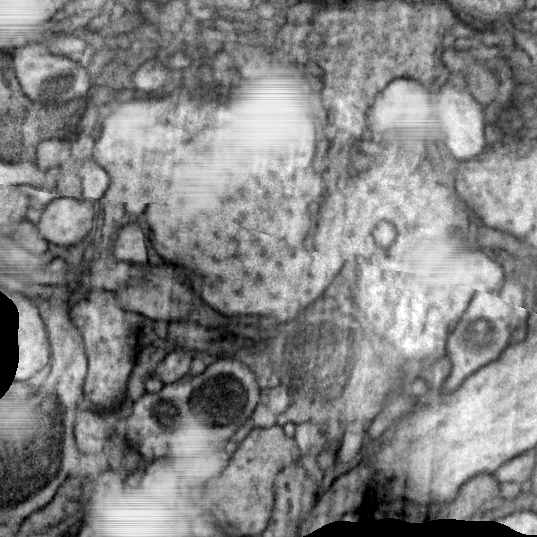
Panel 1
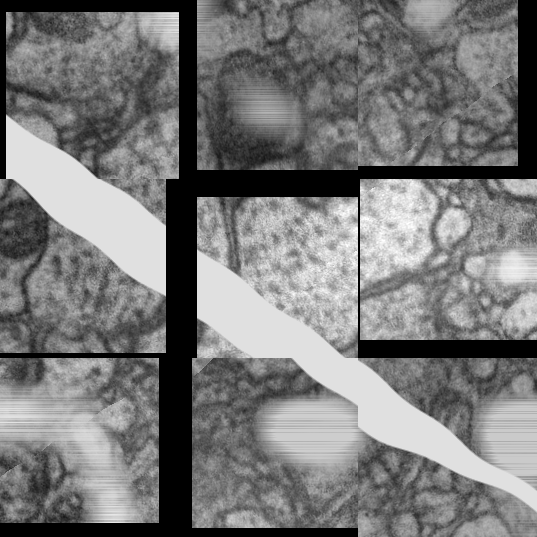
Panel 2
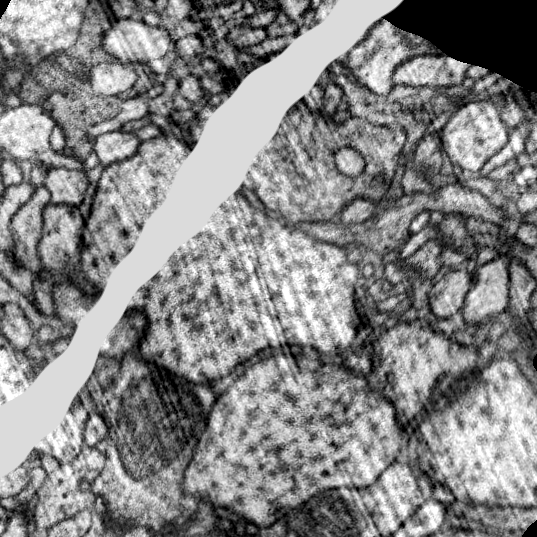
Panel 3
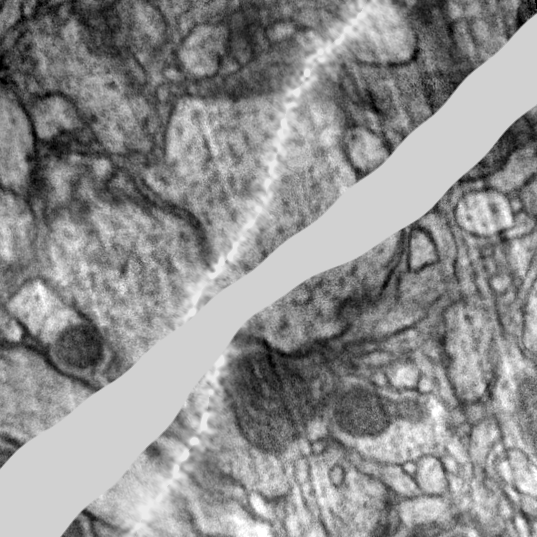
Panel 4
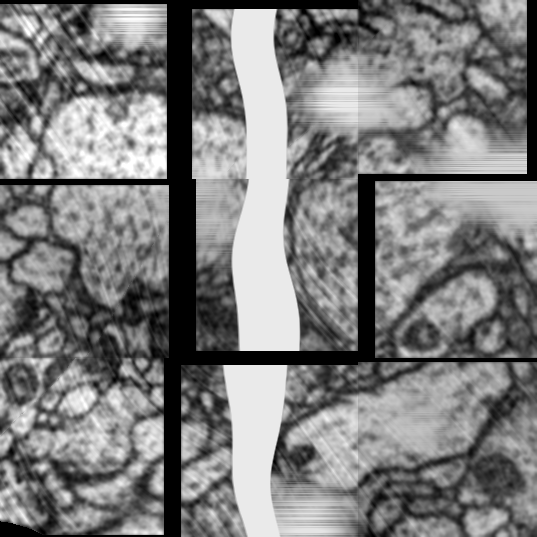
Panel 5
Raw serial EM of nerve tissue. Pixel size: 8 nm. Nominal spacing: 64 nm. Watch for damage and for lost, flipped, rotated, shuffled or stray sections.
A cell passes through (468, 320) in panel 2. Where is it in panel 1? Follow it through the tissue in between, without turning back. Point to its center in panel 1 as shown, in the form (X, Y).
(152, 76)

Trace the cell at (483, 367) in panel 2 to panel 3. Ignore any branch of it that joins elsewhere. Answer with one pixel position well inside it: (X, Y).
(185, 46)

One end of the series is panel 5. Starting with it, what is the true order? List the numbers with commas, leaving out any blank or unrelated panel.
5, 1, 4, 3, 2

